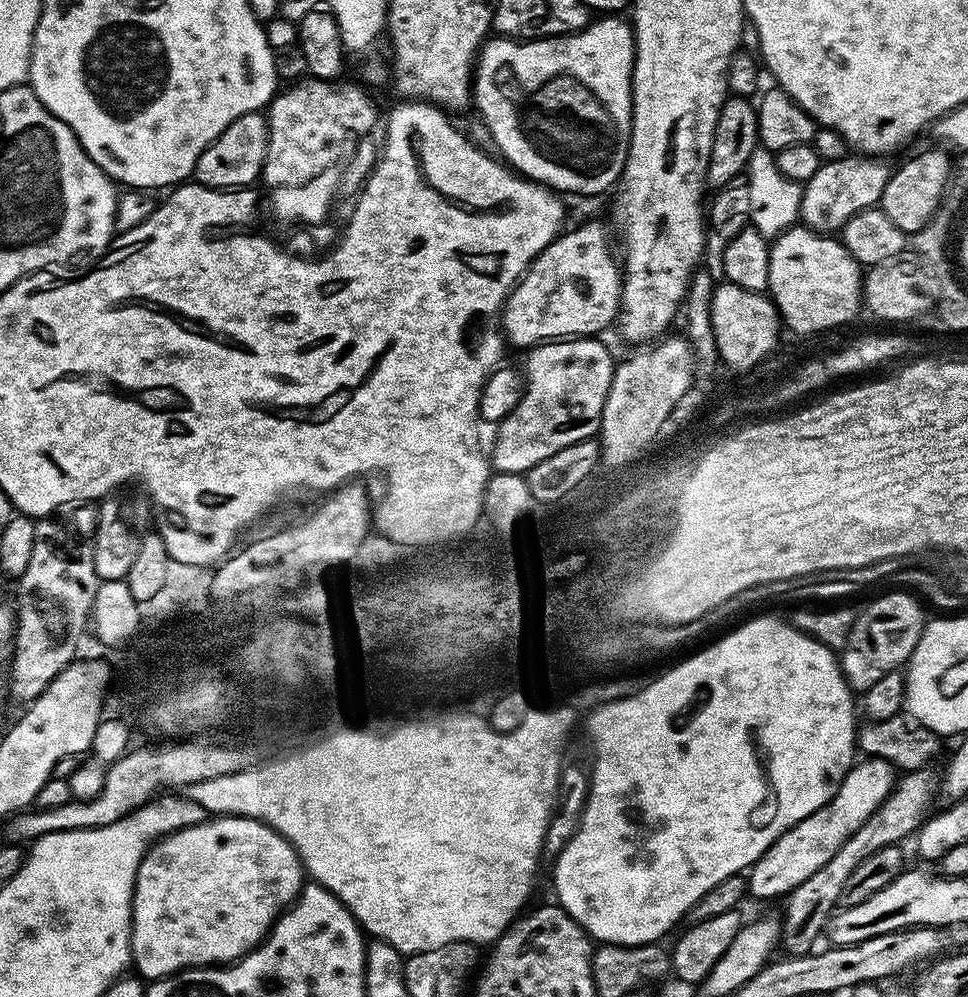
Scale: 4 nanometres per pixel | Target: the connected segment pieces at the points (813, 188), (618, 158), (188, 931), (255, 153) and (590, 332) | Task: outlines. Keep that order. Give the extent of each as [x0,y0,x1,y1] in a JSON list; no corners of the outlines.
[[800,154,890,234],[474,14,636,196],[132,816,306,981],[194,113,268,190],[502,220,624,350]]

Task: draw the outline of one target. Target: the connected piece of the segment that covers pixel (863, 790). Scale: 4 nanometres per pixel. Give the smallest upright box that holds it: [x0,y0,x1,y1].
[746,758,898,900]

